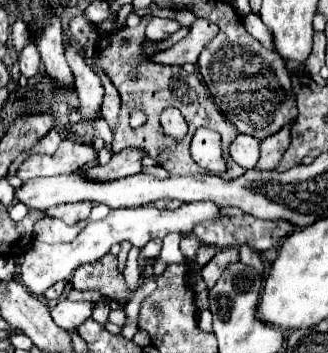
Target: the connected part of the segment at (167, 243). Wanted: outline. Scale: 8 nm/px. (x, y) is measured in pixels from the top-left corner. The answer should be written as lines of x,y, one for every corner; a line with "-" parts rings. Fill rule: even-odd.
171,233
163,238
162,249
156,261
167,264
185,262
185,258
180,251
181,234

